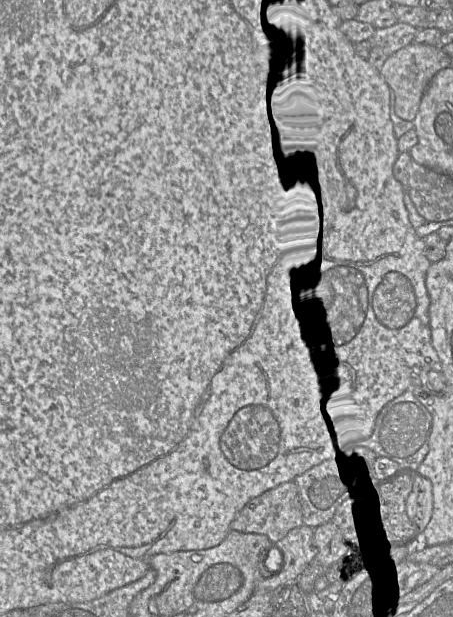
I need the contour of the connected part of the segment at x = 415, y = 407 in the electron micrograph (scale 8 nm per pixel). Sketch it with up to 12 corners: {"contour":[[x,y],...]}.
{"contour":[[407,390],[381,410],[367,444],[412,473],[431,415]]}

